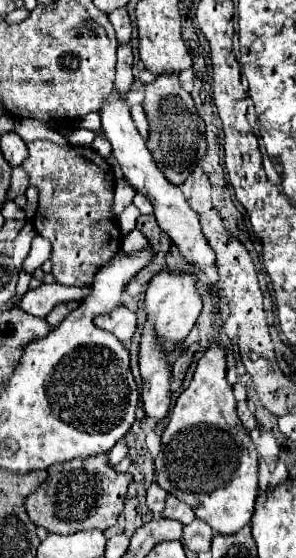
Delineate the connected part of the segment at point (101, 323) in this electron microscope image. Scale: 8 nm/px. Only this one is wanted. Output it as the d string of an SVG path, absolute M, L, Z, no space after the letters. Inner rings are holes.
M119 306L111 314L97 316L95 318L95 324L101 330L107 330L107 332L115 334L121 342L131 340L133 334L135 334L135 314L131 310L127 310L125 306Z

